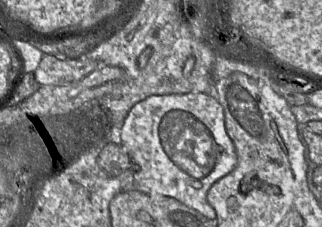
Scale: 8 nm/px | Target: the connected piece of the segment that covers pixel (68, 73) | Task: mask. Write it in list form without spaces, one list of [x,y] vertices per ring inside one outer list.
[[[44,54],[33,73],[41,86],[63,86],[77,82],[103,66],[106,65],[86,56],[58,59],[53,55]]]

